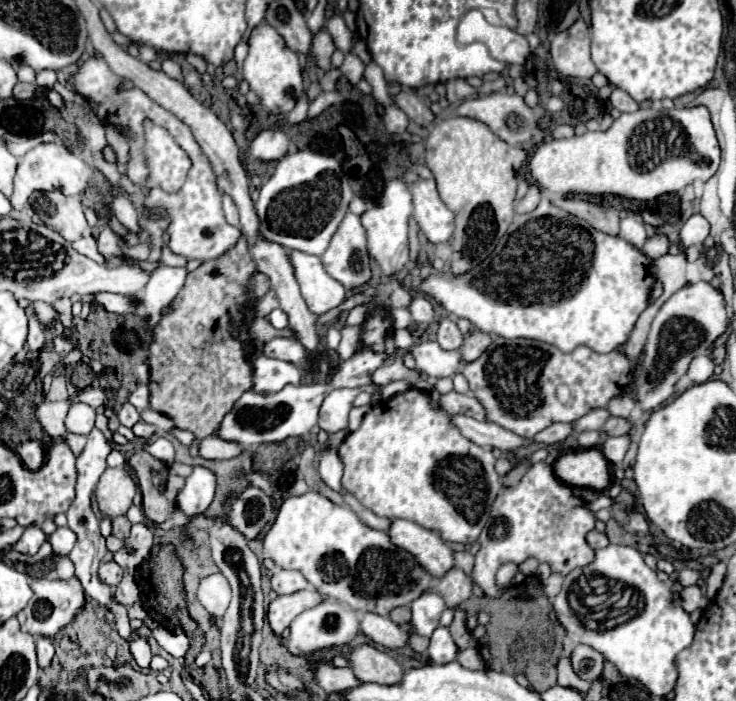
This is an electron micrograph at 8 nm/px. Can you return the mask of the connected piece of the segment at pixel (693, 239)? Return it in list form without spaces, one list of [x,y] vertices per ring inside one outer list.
[[[692,215],[680,229],[680,243],[682,247],[704,243],[710,233],[710,225],[702,215]]]

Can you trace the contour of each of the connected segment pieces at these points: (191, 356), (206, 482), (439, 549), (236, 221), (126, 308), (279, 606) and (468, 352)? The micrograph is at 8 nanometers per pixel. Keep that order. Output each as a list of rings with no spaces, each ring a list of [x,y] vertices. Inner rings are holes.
[[[238,241],[230,253],[222,257],[204,261],[198,269],[190,271],[184,287],[172,301],[172,311],[162,317],[162,321],[154,327],[154,339],[150,343],[150,409],[168,415],[178,429],[192,431],[196,439],[204,439],[214,435],[220,429],[220,423],[226,413],[232,411],[234,403],[242,397],[242,393],[252,389],[252,361],[250,361],[250,341],[248,327],[252,323],[252,307],[250,301],[264,297],[268,293],[268,281],[254,281],[252,277],[258,273],[254,259],[250,257],[250,249],[246,241]]]
[[[194,467],[192,475],[186,479],[186,485],[182,487],[182,491],[178,491],[172,505],[180,509],[188,519],[194,519],[210,507],[214,499],[214,489],[216,489],[214,473],[206,467]]]
[[[392,521],[388,531],[392,543],[416,557],[426,573],[440,579],[454,567],[454,551],[442,541],[440,533],[430,531],[414,521]]]
[[[222,197],[222,203],[224,203],[224,215],[226,215],[226,221],[230,223],[230,225],[240,225],[240,217],[238,217],[238,209],[236,209],[236,205],[234,205],[234,201],[230,199],[230,197]]]
[[[98,293],[94,295],[92,299],[92,307],[94,309],[106,309],[110,313],[120,313],[120,315],[126,315],[126,313],[134,313],[134,305],[130,305],[130,297],[126,295],[114,295],[114,293]]]
[[[306,589],[306,591],[298,591],[294,595],[280,595],[270,603],[268,609],[268,619],[270,625],[274,629],[276,635],[282,635],[284,629],[292,623],[292,619],[296,619],[296,615],[300,615],[302,611],[320,605],[322,601],[326,601],[324,595],[316,593],[314,589]]]
[[[472,329],[472,333],[464,337],[464,343],[462,343],[462,347],[460,347],[462,359],[464,359],[464,361],[474,361],[474,359],[478,359],[478,357],[486,351],[486,347],[490,345],[490,341],[492,341],[492,337],[490,337],[488,333],[482,333],[482,331],[478,331],[478,329]]]

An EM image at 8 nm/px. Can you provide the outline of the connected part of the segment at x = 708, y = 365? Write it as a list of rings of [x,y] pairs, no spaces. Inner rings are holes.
[[[700,355],[696,357],[692,363],[690,363],[690,369],[688,369],[688,377],[692,379],[692,383],[704,383],[708,379],[712,379],[714,375],[714,361],[710,355]]]

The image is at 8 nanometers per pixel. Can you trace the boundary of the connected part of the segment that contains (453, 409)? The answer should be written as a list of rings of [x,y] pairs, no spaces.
[[[450,391],[448,395],[442,395],[442,403],[450,413],[462,413],[468,417],[474,417],[478,421],[484,419],[484,409],[480,405],[480,401],[472,395],[472,393],[456,393]]]

